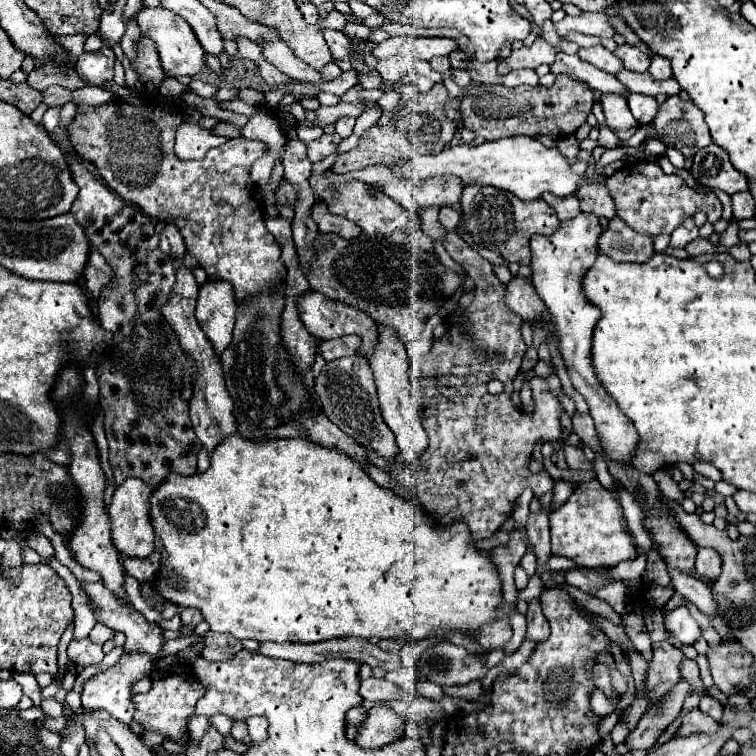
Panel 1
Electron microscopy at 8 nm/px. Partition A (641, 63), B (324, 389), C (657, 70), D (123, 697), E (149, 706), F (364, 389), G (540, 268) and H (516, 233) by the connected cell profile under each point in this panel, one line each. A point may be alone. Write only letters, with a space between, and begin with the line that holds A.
A
B F
C
D
E
G
H

